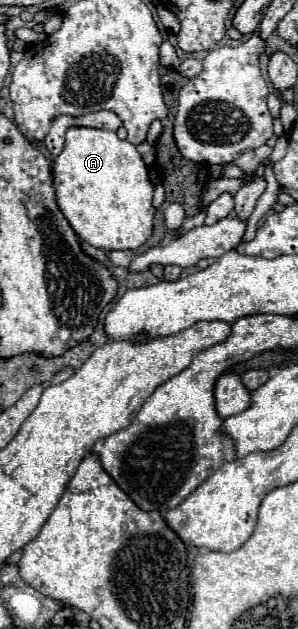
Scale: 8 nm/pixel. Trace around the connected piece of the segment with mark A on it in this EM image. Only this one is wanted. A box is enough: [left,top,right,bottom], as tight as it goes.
[55,126,153,250]

